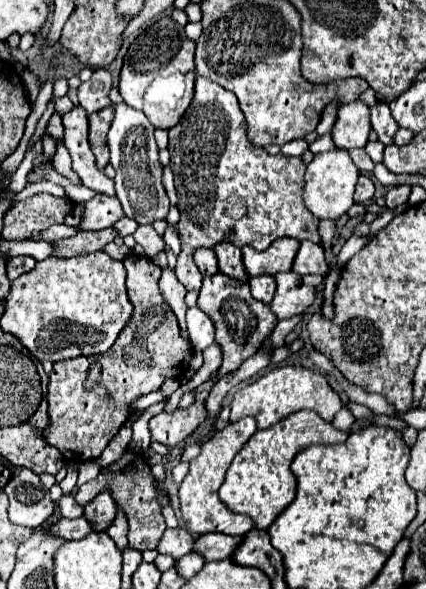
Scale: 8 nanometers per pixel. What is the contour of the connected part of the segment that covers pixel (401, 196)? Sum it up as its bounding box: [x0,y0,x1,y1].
[386,185,410,209]

